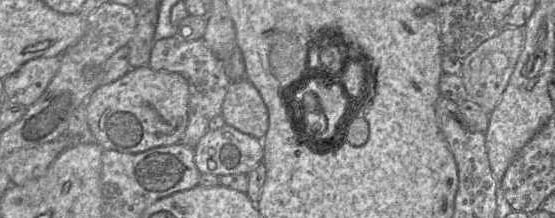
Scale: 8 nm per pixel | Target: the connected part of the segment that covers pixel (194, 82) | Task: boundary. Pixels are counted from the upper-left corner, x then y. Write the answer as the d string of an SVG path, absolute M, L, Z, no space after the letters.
M177 36L155 40L148 64L156 71L175 72L184 77L189 86L188 123L179 143L195 148L206 134L209 121L221 114L227 89L232 82L225 68L202 39L185 41Z

